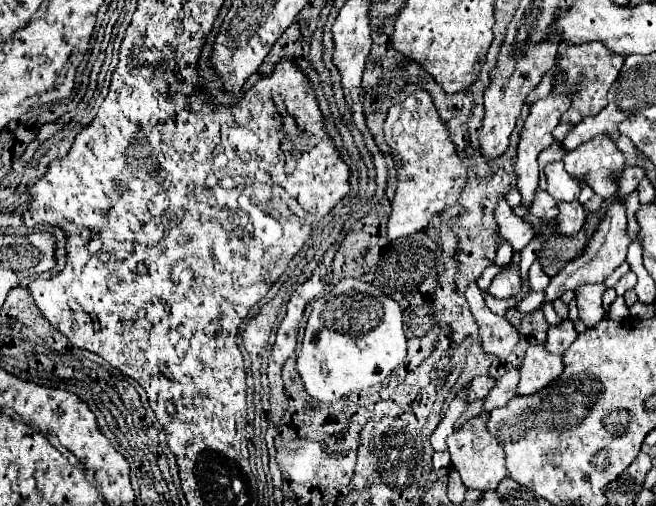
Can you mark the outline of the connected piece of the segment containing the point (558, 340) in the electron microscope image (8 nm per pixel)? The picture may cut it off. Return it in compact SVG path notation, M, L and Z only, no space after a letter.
M564 319L560 325L548 329L548 337L544 341L544 349L556 355L562 355L576 339L576 331L570 319Z

